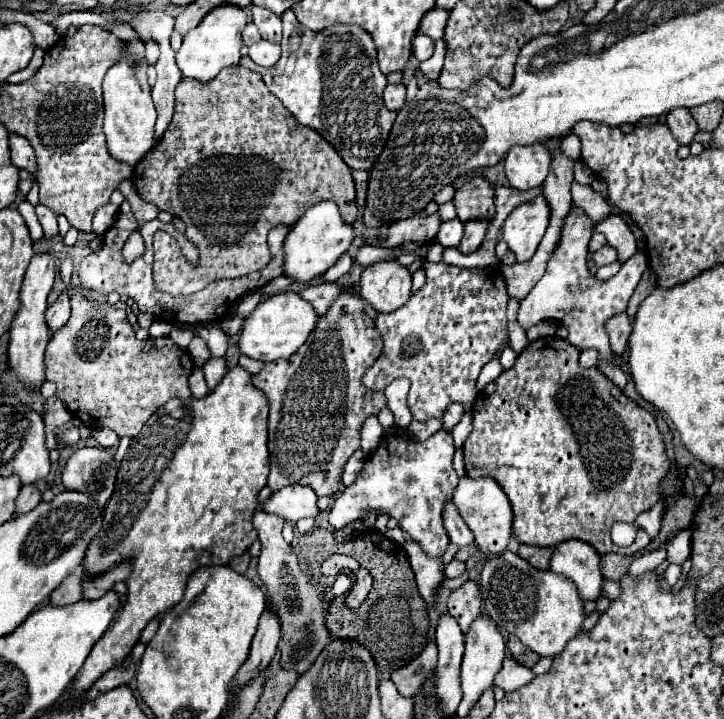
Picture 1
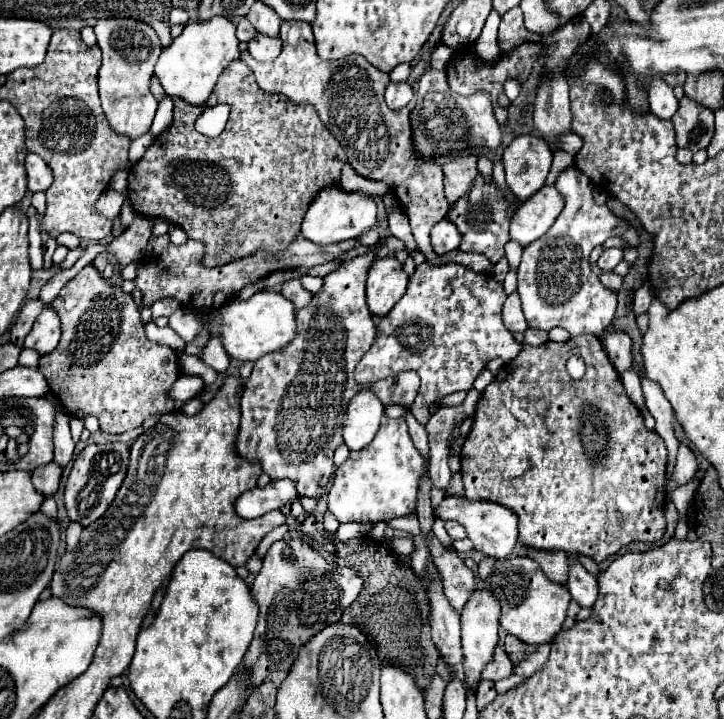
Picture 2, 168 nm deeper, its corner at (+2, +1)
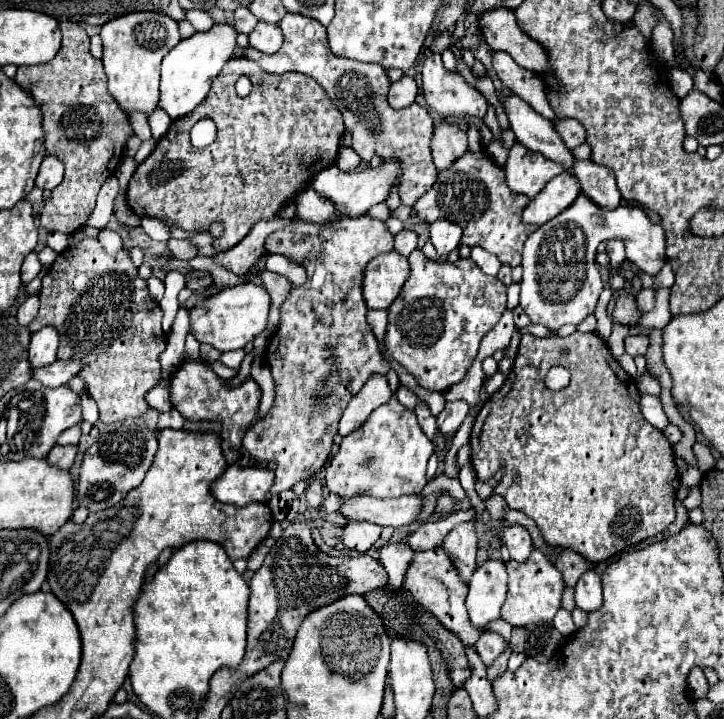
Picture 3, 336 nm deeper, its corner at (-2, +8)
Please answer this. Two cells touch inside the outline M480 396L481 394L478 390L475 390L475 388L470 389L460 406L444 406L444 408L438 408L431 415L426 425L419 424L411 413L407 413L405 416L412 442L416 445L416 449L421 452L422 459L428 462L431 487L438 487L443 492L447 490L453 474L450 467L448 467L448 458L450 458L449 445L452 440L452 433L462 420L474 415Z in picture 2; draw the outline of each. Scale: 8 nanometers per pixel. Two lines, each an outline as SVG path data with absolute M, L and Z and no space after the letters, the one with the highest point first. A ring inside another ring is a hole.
M470 389L460 406L438 408L425 425L430 447L428 472L431 487L438 487L443 492L447 490L453 474L450 467L448 467L452 433L462 420L474 415L480 396L478 390Z
M407 413L405 419L413 444L416 445L416 449L421 452L422 459L428 462L430 447L425 425L419 424L411 413Z

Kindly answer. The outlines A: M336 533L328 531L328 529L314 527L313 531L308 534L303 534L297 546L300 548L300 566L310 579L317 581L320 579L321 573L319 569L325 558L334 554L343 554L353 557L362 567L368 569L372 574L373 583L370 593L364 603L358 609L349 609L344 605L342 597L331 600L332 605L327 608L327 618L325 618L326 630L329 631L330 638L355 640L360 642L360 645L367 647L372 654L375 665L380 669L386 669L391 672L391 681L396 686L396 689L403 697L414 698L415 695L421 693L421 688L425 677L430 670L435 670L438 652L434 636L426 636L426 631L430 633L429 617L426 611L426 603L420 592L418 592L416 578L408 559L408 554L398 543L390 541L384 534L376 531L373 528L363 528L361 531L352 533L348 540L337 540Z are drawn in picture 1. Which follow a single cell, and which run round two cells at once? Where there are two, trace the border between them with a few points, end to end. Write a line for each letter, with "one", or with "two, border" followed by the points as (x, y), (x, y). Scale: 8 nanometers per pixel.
A: two, border (430, 637), (425, 646), (411, 661), (390, 671)

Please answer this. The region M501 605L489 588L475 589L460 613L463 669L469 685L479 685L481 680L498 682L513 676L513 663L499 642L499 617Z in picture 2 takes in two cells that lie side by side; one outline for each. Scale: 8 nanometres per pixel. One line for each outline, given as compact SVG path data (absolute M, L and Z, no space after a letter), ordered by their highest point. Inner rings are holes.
M489 588L475 589L474 593L460 613L461 617L461 644L463 649L463 669L469 685L479 685L481 673L486 665L493 660L494 649L499 642L499 617L501 605L498 597Z
M497 645L493 652L493 660L484 667L481 673L483 681L498 682L513 676L513 663L503 646Z

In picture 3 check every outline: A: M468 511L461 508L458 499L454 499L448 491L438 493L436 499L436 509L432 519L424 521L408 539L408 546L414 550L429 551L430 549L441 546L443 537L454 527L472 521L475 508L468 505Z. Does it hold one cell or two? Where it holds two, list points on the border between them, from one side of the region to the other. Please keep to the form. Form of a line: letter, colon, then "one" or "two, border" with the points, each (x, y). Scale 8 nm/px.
A: two, border (461, 508), (449, 515), (434, 518)

